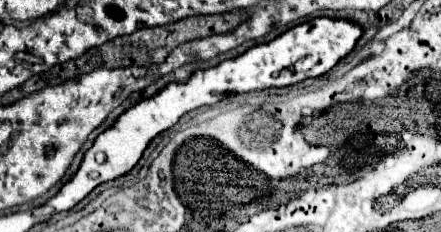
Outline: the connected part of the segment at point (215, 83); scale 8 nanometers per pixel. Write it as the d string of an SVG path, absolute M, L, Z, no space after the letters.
M318 17L288 29L284 35L276 37L270 43L262 43L248 49L244 55L236 59L224 61L218 67L196 71L186 83L166 85L154 97L144 99L132 109L124 111L112 127L100 133L94 145L84 153L84 159L78 171L74 173L74 177L68 183L64 183L60 191L46 201L46 205L52 207L56 213L72 209L100 183L126 175L140 161L144 149L160 131L170 129L188 111L194 111L202 105L218 103L224 93L246 93L246 91L268 89L268 87L288 87L308 77L324 75L354 49L360 35L362 35L362 27L354 21Z

